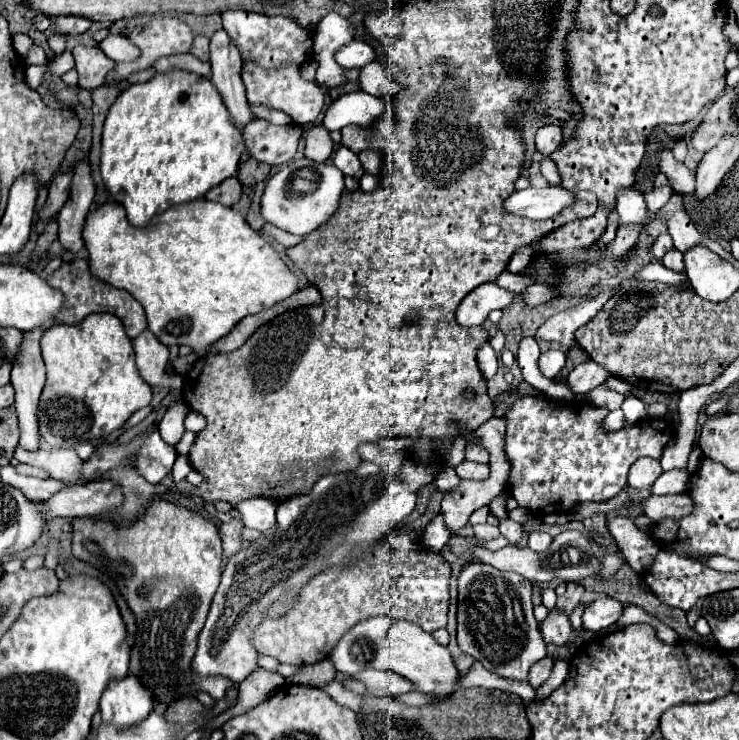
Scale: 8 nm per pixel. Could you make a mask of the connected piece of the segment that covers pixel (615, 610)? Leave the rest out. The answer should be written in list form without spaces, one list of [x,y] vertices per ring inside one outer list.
[[[604,596],[590,602],[590,606],[584,610],[582,622],[584,622],[584,628],[590,628],[592,632],[600,632],[602,628],[614,626],[620,620],[622,612],[624,612],[622,602],[618,602],[616,598]]]

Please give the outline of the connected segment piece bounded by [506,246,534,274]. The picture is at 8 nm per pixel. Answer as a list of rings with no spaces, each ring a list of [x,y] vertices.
[[[524,246],[524,248],[516,250],[516,252],[512,254],[510,264],[508,264],[508,268],[506,268],[506,270],[514,272],[514,274],[516,274],[516,272],[520,272],[520,270],[526,266],[526,262],[530,262],[532,254],[534,254],[534,248],[530,248],[530,246]]]

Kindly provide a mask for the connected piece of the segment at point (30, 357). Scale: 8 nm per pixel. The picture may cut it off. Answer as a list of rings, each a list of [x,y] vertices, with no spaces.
[[[24,332],[26,344],[22,344],[22,356],[18,356],[18,364],[12,368],[12,386],[16,390],[14,408],[18,412],[18,426],[20,426],[20,448],[28,452],[36,452],[42,440],[40,426],[38,426],[38,404],[40,404],[40,394],[46,380],[46,370],[40,356],[40,338],[42,338],[42,332]]]

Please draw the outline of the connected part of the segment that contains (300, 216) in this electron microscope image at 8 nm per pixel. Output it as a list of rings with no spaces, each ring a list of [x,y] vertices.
[[[308,158],[292,160],[268,180],[262,196],[262,216],[266,222],[290,234],[306,236],[336,212],[342,190],[344,174],[332,162],[312,162]]]

